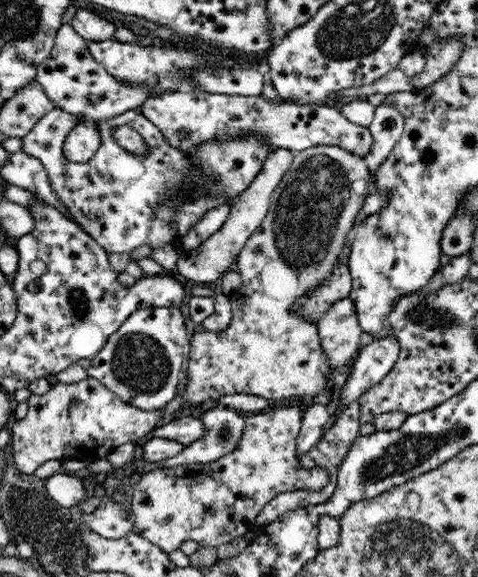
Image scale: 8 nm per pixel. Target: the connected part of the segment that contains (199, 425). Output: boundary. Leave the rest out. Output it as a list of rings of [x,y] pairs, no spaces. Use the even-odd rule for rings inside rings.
[[[186,416],[176,419],[170,419],[166,424],[156,426],[150,430],[145,437],[162,437],[179,441],[184,445],[191,444],[200,439],[205,434],[204,424],[199,418]]]

